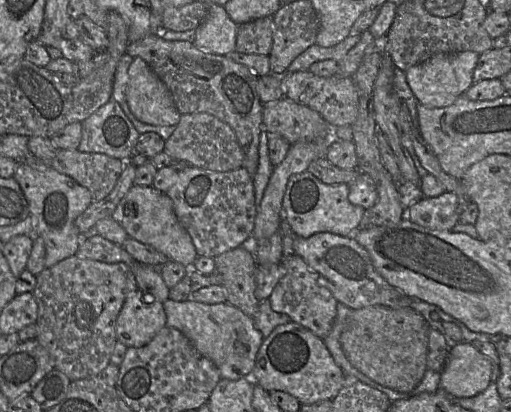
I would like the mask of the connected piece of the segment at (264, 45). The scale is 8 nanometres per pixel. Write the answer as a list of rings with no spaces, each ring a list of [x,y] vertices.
[[[272,16],[238,25],[235,52],[269,56],[272,44]]]

